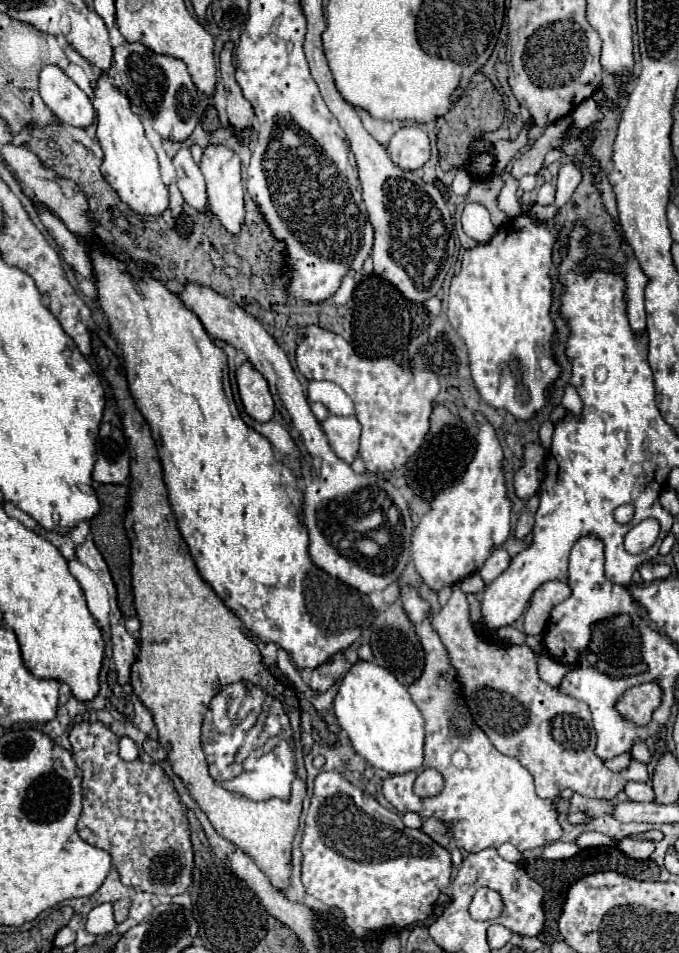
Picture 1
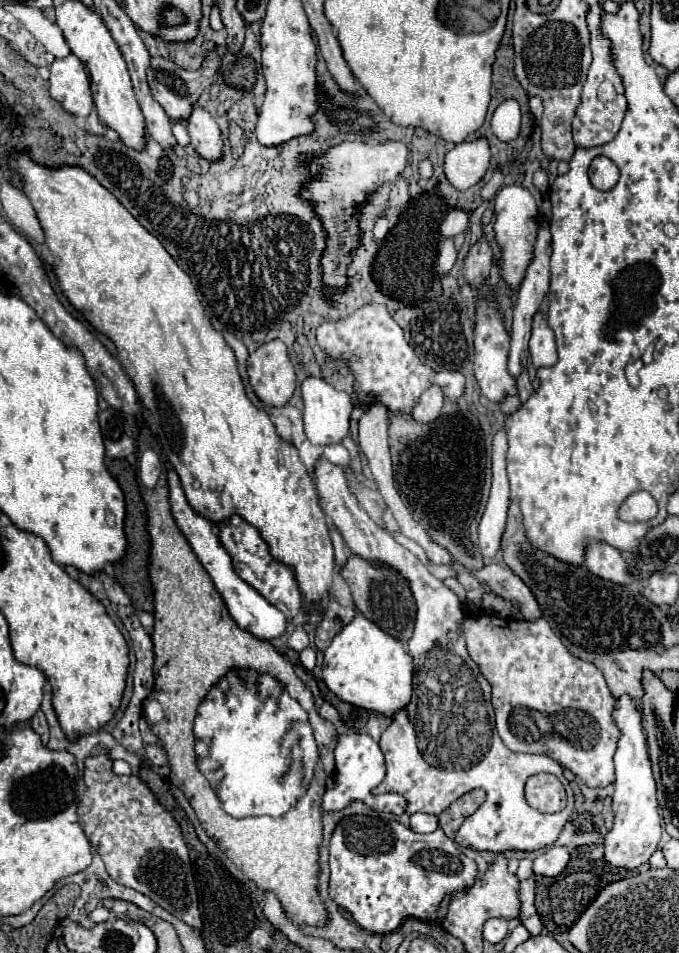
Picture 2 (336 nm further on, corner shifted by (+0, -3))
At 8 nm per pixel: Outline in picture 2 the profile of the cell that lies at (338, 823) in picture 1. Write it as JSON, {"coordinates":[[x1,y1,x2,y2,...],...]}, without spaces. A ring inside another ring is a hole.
{"coordinates":[[348,815,336,825,330,837,328,865,330,865,330,887,328,887,330,897,336,901,336,905,344,907,360,927,376,935,396,931,408,917,428,921,436,913,444,895,470,887,476,881,478,871,476,863,466,855,462,855,458,843,448,839,442,829,436,829,434,833,428,835,420,835,414,833,410,827,400,825,396,819,384,821,380,817,370,815]]}

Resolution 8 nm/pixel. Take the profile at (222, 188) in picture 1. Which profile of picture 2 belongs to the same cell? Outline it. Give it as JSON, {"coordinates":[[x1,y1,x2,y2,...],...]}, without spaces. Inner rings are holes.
{"coordinates":[[194,105,192,115,188,119,188,133,190,133,190,145,206,161,216,163,224,157,224,139,220,127,214,121,214,117,208,111,200,109,198,105]]}

